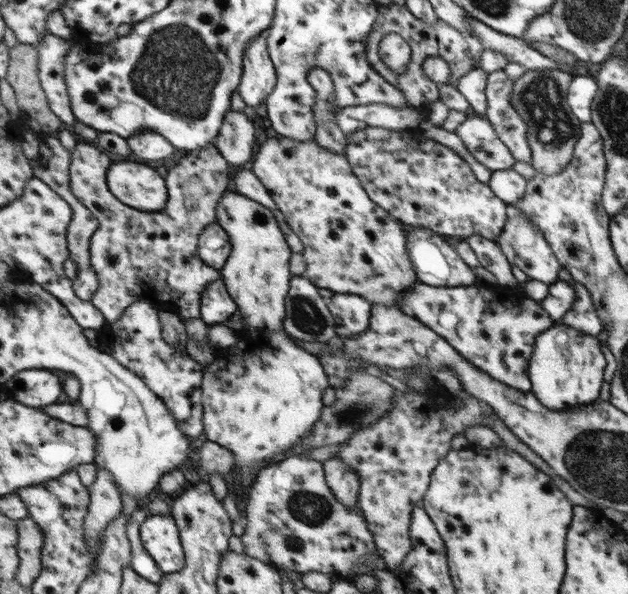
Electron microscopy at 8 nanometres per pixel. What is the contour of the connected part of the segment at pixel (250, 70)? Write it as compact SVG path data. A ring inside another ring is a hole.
M262 33L246 49L244 72L238 94L247 105L256 108L277 86L277 72L268 52L267 33Z

